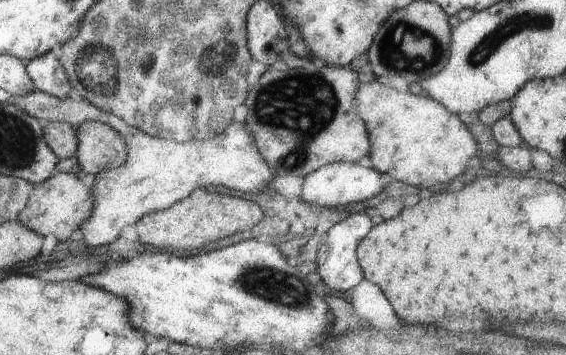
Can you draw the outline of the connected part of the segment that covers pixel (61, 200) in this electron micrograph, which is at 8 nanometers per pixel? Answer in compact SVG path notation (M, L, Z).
M55 171L47 179L33 186L27 203L16 215L16 221L40 236L55 236L57 241L66 241L91 213L92 195L90 189L75 175Z

